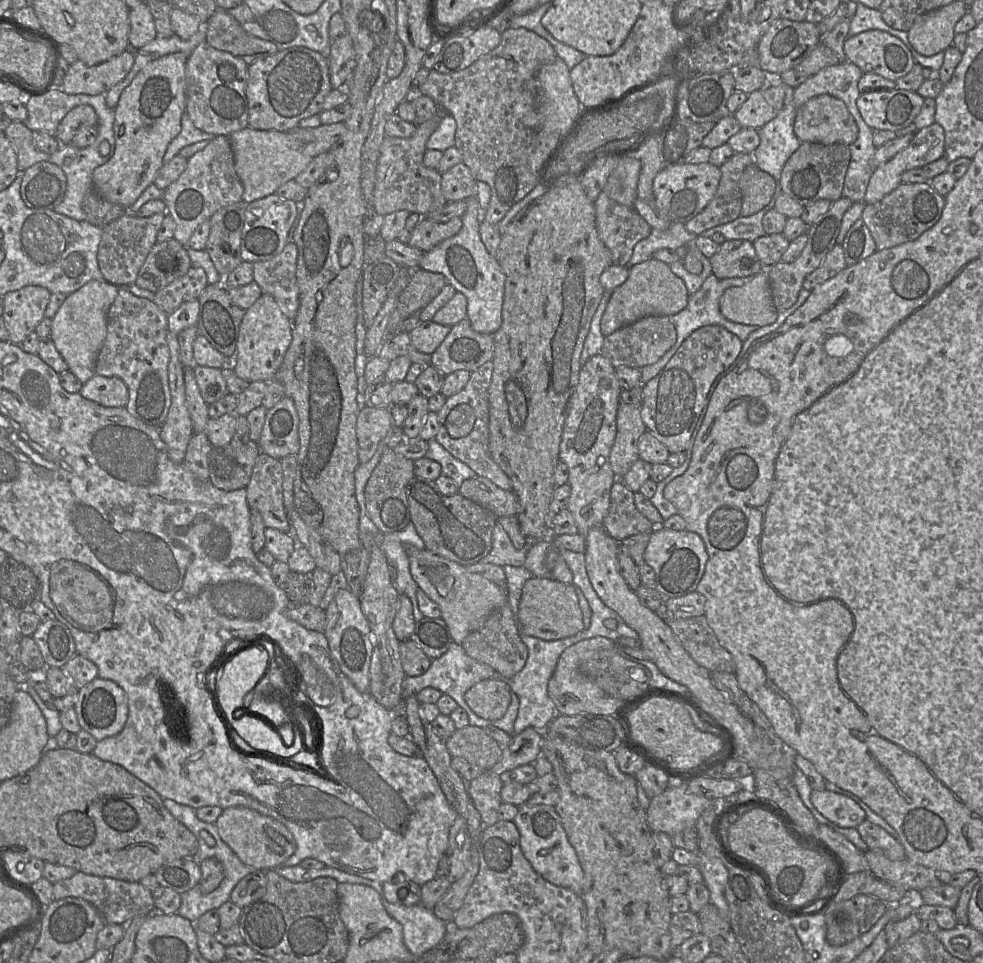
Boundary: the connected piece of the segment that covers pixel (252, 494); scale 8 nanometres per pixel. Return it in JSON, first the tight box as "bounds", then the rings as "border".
{"bounds":[246,454,290,532],"border":[[[267,454],[257,457],[246,486],[247,503],[257,510],[266,527],[290,532],[290,522],[283,503],[283,472],[280,459]]]}

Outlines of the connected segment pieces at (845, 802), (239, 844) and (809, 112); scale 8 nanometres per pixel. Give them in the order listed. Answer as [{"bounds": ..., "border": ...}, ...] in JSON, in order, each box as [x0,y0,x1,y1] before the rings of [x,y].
[{"bounds":[811,789,866,828],"border":[[[827,789],[813,790],[811,802],[819,813],[843,828],[857,828],[866,819],[864,810],[854,800]]]},{"bounds":[215,807,296,870],"border":[[[230,807],[223,809],[215,826],[222,841],[241,862],[257,870],[274,870],[283,867],[282,864],[296,850],[293,836],[281,822],[249,808]]]},{"bounds":[794,94,859,145],"border":[[[821,94],[797,109],[794,132],[801,142],[850,145],[858,138],[859,130],[842,100]]]}]

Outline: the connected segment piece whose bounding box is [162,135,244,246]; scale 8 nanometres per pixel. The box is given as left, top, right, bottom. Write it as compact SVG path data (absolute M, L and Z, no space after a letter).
M215 136L207 146L187 160L187 167L179 178L164 191L162 200L167 214L175 222L173 238L187 246L193 231L219 209L242 200L243 185L235 171L229 138Z

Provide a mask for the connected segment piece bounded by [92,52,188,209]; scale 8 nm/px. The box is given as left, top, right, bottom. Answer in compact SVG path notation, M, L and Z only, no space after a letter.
M172 53L147 63L123 90L114 109L113 124L115 146L111 158L92 173L94 191L104 200L128 208L136 202L143 191L153 184L169 143L181 131L181 118L186 109L186 63L183 53Z

